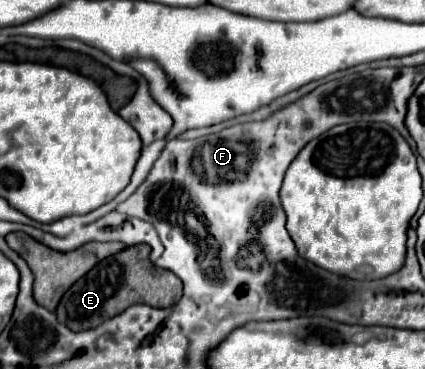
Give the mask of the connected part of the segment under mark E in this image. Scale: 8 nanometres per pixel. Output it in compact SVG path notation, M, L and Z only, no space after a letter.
M138 244L98 262L62 296L56 310L58 322L66 324L70 330L86 330L102 324L106 318L124 312L130 304L142 302L156 308L176 304L182 298L182 284L178 284L178 278L174 280L174 274L170 270L156 268L150 262L148 254L150 248L146 244Z

